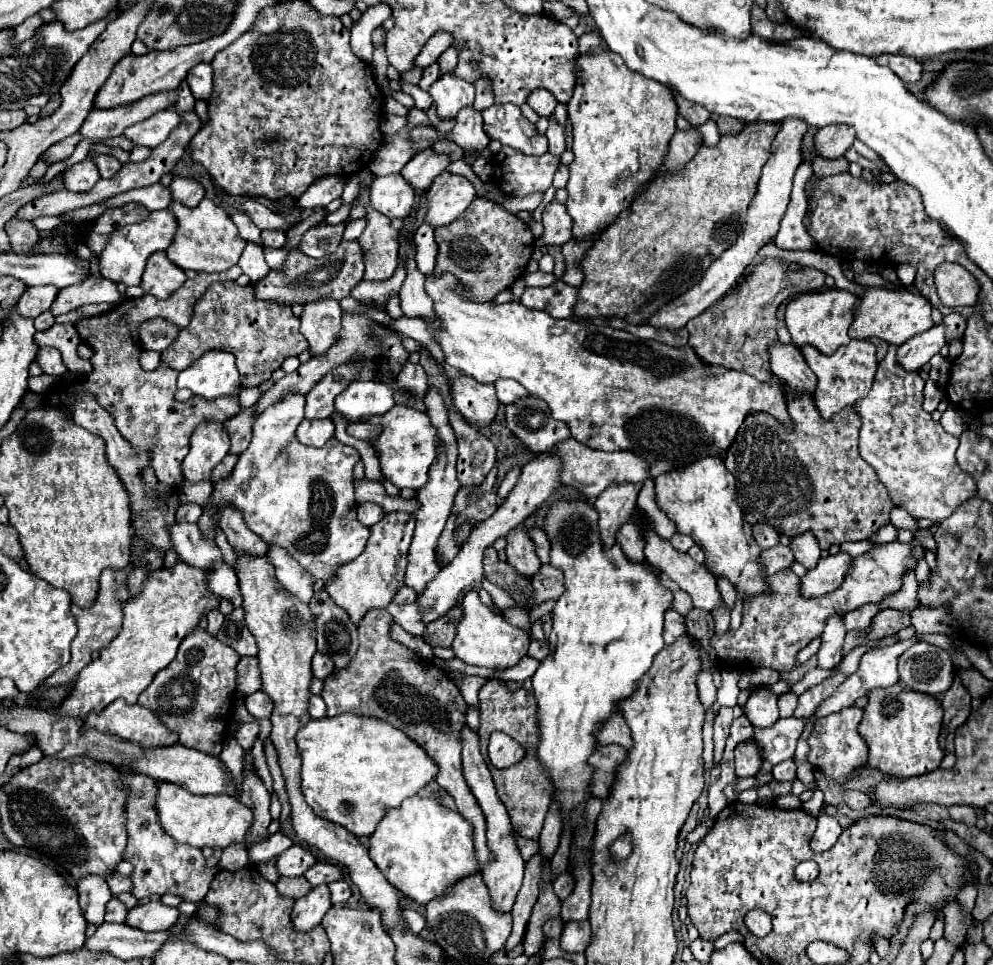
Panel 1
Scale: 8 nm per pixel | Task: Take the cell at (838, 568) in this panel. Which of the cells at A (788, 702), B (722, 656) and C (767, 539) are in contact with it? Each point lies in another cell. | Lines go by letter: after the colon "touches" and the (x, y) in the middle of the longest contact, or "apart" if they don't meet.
A: apart
B: touches (823, 593)
C: apart

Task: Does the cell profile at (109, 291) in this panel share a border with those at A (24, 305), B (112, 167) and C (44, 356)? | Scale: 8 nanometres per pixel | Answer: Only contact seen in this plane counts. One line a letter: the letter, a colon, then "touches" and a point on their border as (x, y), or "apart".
A: touches (54, 299)
B: apart
C: apart

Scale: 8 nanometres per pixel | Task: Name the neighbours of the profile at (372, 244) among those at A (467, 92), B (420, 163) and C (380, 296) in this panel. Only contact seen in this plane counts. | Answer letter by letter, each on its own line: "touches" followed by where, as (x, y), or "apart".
A: apart
B: apart
C: touches (387, 277)

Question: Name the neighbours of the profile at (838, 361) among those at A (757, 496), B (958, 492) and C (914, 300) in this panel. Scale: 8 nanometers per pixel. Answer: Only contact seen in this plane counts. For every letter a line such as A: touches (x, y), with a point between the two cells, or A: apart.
A: touches (820, 412)
B: touches (871, 385)
C: touches (859, 339)

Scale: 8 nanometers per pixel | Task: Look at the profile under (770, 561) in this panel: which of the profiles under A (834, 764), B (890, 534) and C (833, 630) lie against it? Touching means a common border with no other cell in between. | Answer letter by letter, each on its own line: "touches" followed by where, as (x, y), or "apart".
A: apart
B: apart
C: apart

